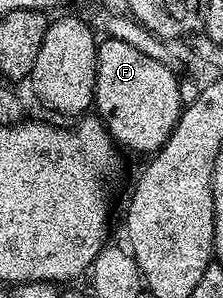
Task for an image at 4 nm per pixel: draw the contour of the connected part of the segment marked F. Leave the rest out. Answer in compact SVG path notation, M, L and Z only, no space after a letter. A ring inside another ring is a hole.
M106 37L98 43L93 110L119 148L127 147L128 150L135 151L138 155L150 157L168 141L168 137L174 131L174 126L178 123L178 118L182 116L184 106L182 83L174 76L172 68L170 63L153 60L152 57L140 53L125 41Z

